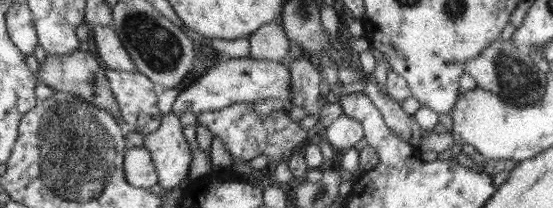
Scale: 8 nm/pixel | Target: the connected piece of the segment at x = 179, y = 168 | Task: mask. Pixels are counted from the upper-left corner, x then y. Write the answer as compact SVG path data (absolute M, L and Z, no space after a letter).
M170 112L162 118L160 128L144 137L143 147L150 153L158 173L158 184L173 189L190 174L192 150L183 134L179 116Z

